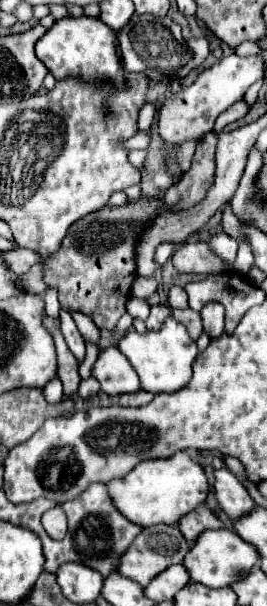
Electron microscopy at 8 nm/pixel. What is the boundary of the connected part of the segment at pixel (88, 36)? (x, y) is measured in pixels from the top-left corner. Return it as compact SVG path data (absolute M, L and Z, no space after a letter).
M64 17L54 21L54 25L38 39L36 43L36 57L48 67L48 71L56 79L64 79L70 75L84 77L86 81L94 79L110 79L114 83L124 83L120 57L116 53L116 31L110 29L96 17Z

